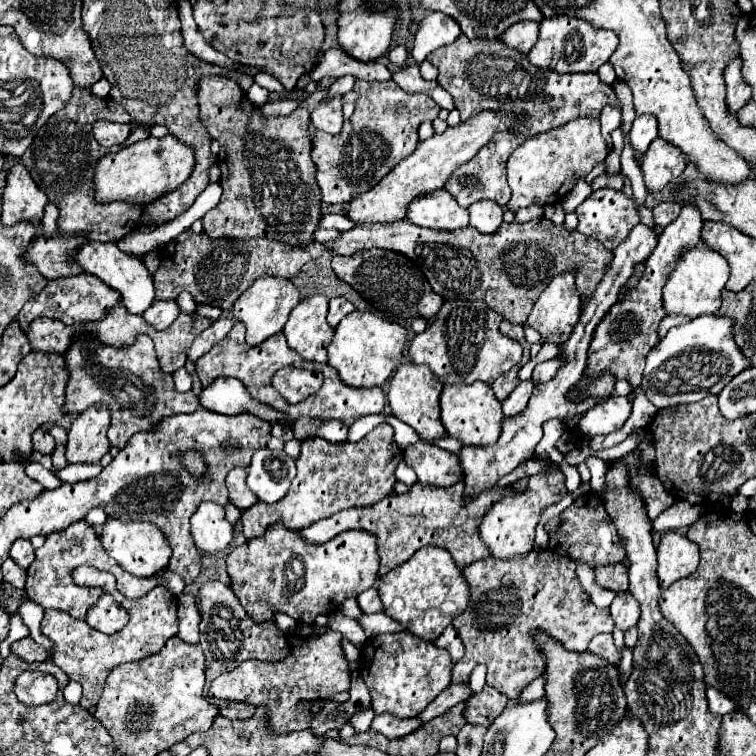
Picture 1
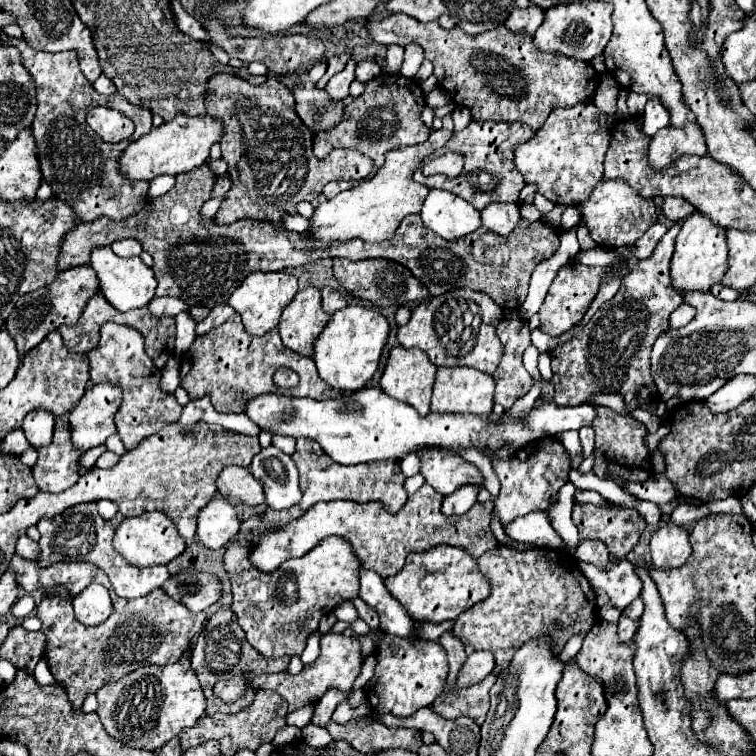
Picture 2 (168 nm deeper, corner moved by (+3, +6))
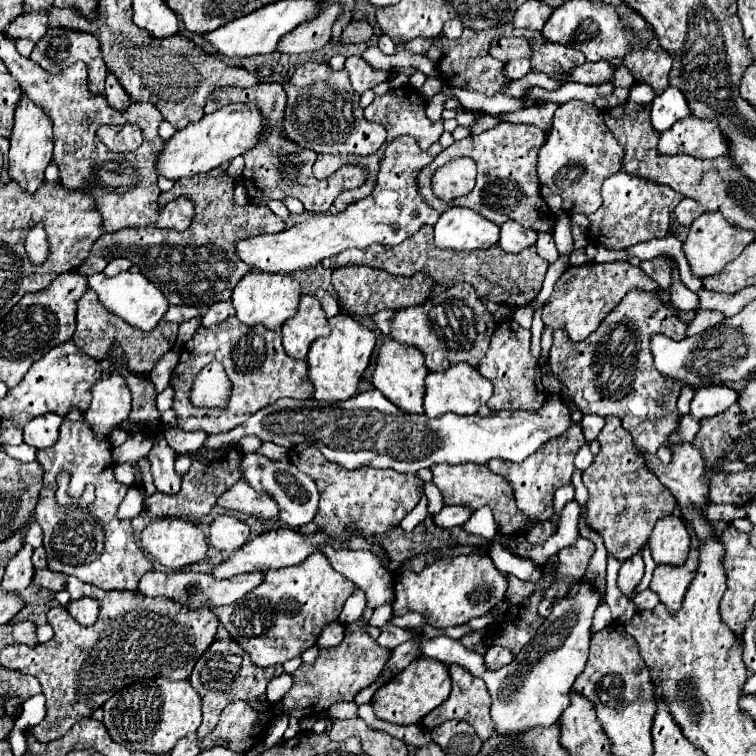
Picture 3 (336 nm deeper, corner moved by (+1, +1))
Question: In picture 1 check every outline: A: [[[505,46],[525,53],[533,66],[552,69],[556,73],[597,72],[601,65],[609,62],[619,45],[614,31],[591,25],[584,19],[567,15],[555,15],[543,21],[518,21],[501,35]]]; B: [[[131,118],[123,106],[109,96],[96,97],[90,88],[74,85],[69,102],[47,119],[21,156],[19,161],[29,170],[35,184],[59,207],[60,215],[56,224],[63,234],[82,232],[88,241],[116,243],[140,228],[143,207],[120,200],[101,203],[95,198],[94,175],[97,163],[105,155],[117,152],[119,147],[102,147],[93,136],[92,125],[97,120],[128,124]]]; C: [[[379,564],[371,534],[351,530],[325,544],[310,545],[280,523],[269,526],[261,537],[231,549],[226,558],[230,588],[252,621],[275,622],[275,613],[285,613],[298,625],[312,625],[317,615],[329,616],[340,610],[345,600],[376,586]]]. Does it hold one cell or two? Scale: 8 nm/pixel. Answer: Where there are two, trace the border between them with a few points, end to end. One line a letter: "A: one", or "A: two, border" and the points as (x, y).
A: two, border (540, 22), (538, 37), (528, 51), (528, 54)
B: one
C: one

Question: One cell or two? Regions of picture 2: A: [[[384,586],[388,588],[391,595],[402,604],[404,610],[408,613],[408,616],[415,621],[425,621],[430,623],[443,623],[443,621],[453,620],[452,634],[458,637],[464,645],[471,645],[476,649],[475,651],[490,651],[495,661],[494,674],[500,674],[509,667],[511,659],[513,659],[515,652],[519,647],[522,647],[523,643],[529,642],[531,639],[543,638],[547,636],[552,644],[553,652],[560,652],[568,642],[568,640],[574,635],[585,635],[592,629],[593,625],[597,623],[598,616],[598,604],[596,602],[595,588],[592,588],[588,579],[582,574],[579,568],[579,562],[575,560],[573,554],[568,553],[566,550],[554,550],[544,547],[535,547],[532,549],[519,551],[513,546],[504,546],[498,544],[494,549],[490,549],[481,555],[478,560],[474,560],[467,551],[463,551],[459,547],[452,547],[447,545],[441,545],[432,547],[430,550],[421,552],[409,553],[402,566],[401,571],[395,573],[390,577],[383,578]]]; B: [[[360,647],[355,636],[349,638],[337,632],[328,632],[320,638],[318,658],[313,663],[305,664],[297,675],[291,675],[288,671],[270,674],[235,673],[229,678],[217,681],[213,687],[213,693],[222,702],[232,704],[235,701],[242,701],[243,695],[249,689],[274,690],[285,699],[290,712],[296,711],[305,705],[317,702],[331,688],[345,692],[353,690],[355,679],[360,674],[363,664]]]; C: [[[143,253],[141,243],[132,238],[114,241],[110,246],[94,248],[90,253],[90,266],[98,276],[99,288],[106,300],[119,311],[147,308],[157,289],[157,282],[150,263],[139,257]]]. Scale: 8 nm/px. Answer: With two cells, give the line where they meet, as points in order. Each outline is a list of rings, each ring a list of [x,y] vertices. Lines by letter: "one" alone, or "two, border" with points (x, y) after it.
A: two, border (477, 560), (478, 569), (488, 582), (489, 592), (486, 598), (469, 606), (453, 620)
B: one
C: two, border (110, 246), (120, 256), (138, 256)

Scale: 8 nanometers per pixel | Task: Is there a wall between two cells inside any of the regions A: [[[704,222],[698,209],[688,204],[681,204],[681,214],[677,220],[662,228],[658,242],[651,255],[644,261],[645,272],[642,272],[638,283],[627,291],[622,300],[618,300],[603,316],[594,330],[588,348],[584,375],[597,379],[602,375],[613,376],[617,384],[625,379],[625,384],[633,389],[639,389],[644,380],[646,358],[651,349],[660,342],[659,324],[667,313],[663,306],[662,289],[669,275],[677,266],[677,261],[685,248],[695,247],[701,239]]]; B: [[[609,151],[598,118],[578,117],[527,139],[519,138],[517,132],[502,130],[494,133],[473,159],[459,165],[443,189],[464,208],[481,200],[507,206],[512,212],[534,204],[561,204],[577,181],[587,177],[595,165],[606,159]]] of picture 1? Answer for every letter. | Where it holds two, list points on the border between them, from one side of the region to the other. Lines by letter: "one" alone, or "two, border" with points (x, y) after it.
A: one
B: two, border (521, 139), (505, 163), (505, 176), (511, 191), (507, 205)

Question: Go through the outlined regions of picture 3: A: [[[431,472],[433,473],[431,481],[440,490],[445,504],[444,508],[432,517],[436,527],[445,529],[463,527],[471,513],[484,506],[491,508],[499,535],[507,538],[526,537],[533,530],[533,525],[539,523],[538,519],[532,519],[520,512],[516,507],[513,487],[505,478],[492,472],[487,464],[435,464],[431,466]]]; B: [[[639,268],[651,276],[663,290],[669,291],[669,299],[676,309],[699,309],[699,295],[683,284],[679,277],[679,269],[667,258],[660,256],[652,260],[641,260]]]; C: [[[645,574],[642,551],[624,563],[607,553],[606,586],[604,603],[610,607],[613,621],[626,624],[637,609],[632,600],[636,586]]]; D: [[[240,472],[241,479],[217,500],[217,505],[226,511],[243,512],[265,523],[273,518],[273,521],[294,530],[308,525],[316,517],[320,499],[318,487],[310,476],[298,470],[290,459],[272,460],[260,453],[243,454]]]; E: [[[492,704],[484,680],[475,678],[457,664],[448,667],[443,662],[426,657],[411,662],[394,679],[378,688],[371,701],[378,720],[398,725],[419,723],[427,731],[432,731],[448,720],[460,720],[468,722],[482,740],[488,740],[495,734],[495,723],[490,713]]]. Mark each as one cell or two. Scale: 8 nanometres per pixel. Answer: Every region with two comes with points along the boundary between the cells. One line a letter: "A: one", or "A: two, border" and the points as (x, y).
A: two, border (445, 505), (464, 505), (471, 512)
B: two, border (674, 264), (672, 267), (672, 285), (669, 290)
C: two, border (621, 563), (616, 578), (617, 586), (626, 595), (631, 597)
D: two, border (241, 479), (247, 481), (257, 491), (267, 493), (270, 496), (278, 506), (278, 520)
E: two, border (449, 667), (449, 694), (419, 723)

